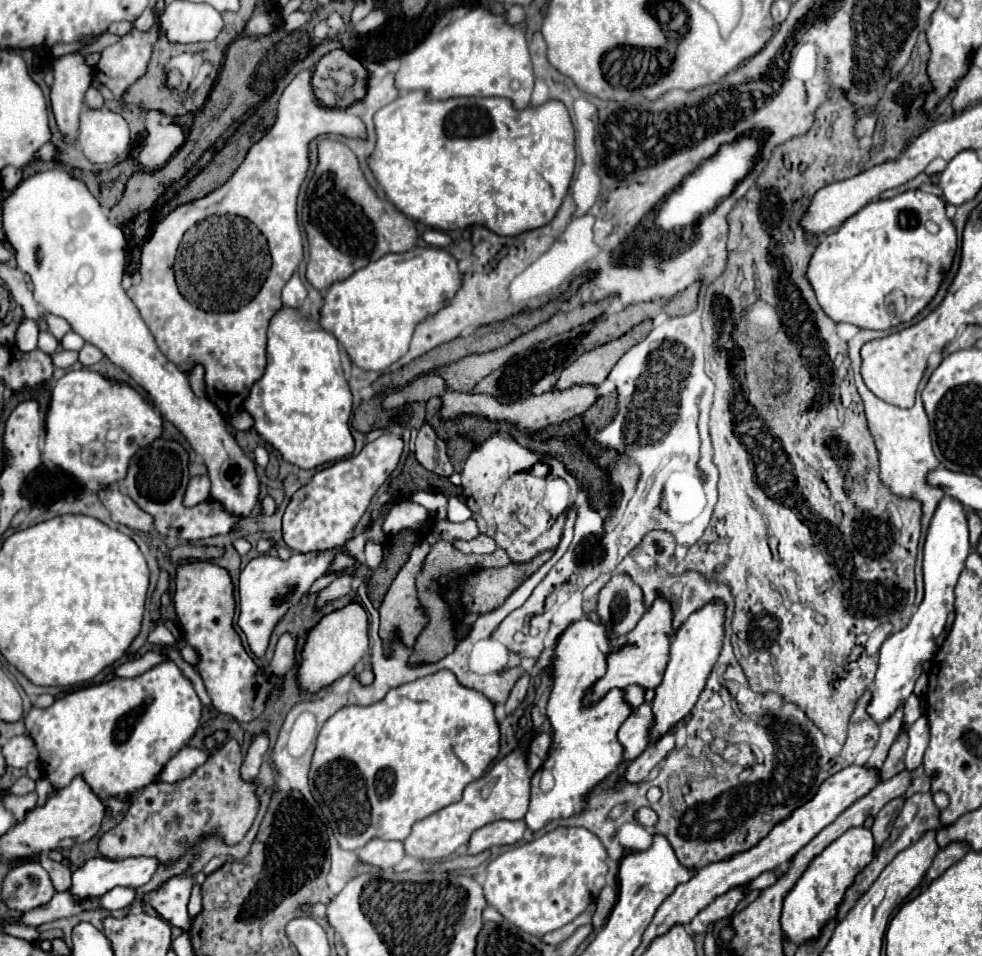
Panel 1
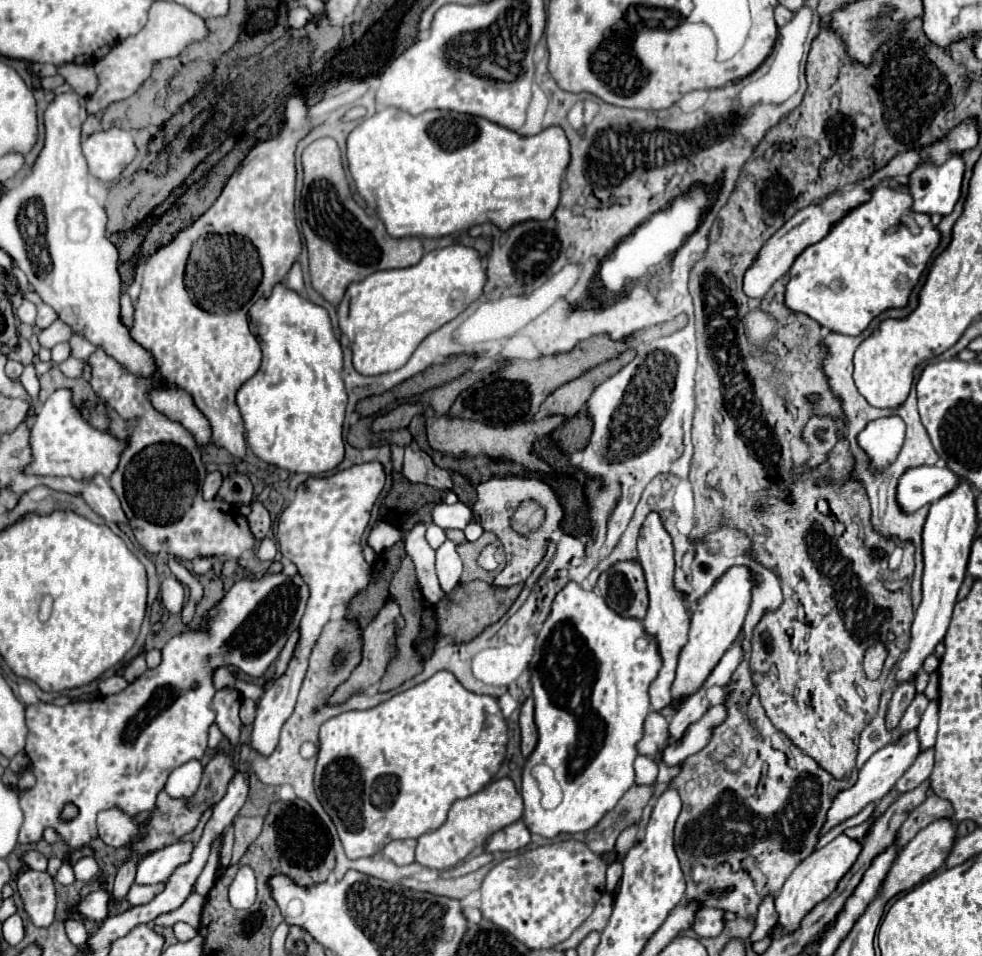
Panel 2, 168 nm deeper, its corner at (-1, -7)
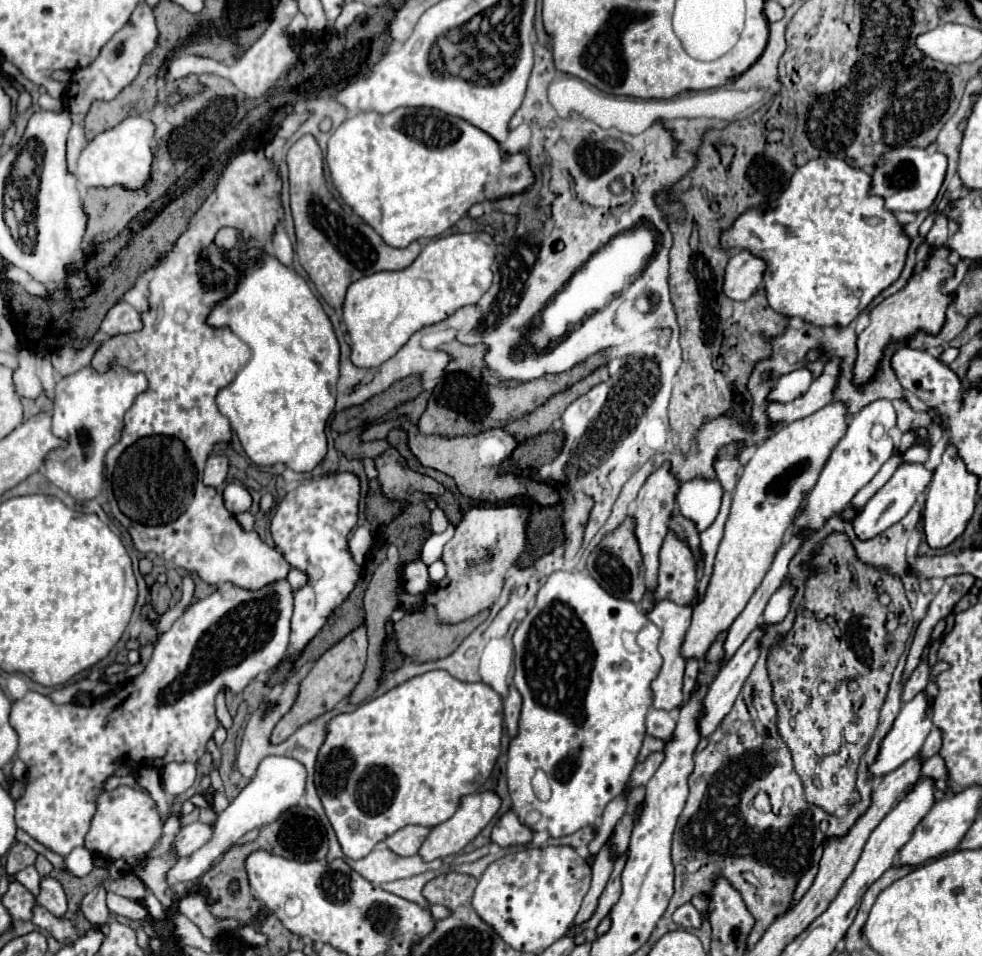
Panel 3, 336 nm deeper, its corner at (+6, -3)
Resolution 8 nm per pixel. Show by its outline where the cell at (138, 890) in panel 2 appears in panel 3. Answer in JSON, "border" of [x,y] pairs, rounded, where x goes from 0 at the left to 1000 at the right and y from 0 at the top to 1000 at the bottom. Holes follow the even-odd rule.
{"border":[[[271,792],[265,800],[255,819],[244,827],[244,832],[224,850],[222,859],[218,861],[218,876],[198,890],[191,896],[185,896],[173,911],[171,911],[171,924],[179,926],[185,922],[200,922],[204,919],[220,901],[228,894],[248,871],[257,867],[265,867],[277,859],[281,859],[289,848],[301,844],[308,840],[312,825],[312,802],[297,794],[297,792]]]}

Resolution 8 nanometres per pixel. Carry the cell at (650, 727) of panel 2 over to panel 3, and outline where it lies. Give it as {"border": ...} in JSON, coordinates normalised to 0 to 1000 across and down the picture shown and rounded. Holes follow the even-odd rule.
{"border":[[[662,742],[660,744],[660,748],[658,748],[660,769],[678,775],[678,773],[684,771],[686,760],[688,760],[688,754],[686,754],[686,748],[684,746],[672,744],[672,742]]]}

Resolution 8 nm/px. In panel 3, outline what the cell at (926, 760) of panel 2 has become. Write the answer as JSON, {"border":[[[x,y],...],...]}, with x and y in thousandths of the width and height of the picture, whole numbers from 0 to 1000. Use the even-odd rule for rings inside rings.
{"border":[[[951,760],[951,763],[947,765],[947,769],[945,769],[945,773],[943,773],[937,790],[939,790],[941,794],[945,794],[945,792],[949,792],[951,788],[955,788],[957,781],[959,781],[959,769],[957,769],[957,763]]]}

